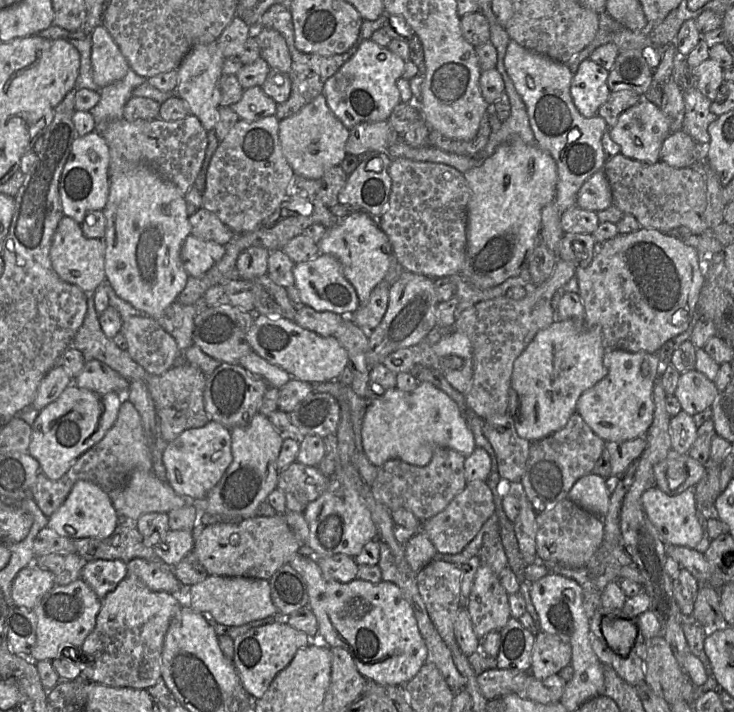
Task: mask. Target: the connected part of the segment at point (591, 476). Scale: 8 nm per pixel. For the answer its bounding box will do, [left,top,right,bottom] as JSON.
[567,472,610,518]

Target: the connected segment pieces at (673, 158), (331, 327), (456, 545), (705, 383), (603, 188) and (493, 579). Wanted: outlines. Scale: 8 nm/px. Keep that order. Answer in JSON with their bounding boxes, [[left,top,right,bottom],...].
[[660,130,706,168],[293,305,344,337],[421,482,495,554],[674,369,718,416],[575,169,612,212],[468,564,511,639]]

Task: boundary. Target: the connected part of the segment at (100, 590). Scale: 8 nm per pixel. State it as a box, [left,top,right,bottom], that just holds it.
[81,559,128,600]

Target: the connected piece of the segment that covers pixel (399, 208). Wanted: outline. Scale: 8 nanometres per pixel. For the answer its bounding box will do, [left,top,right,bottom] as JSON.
[379,158,470,278]

